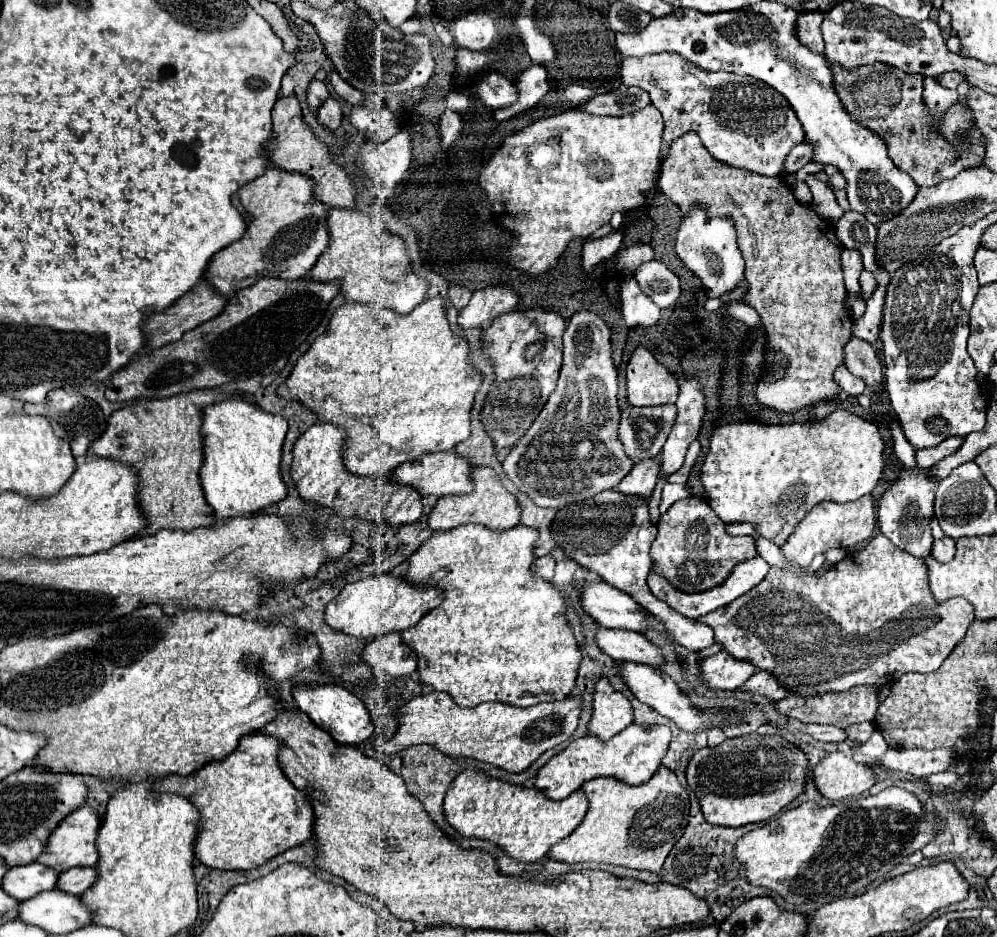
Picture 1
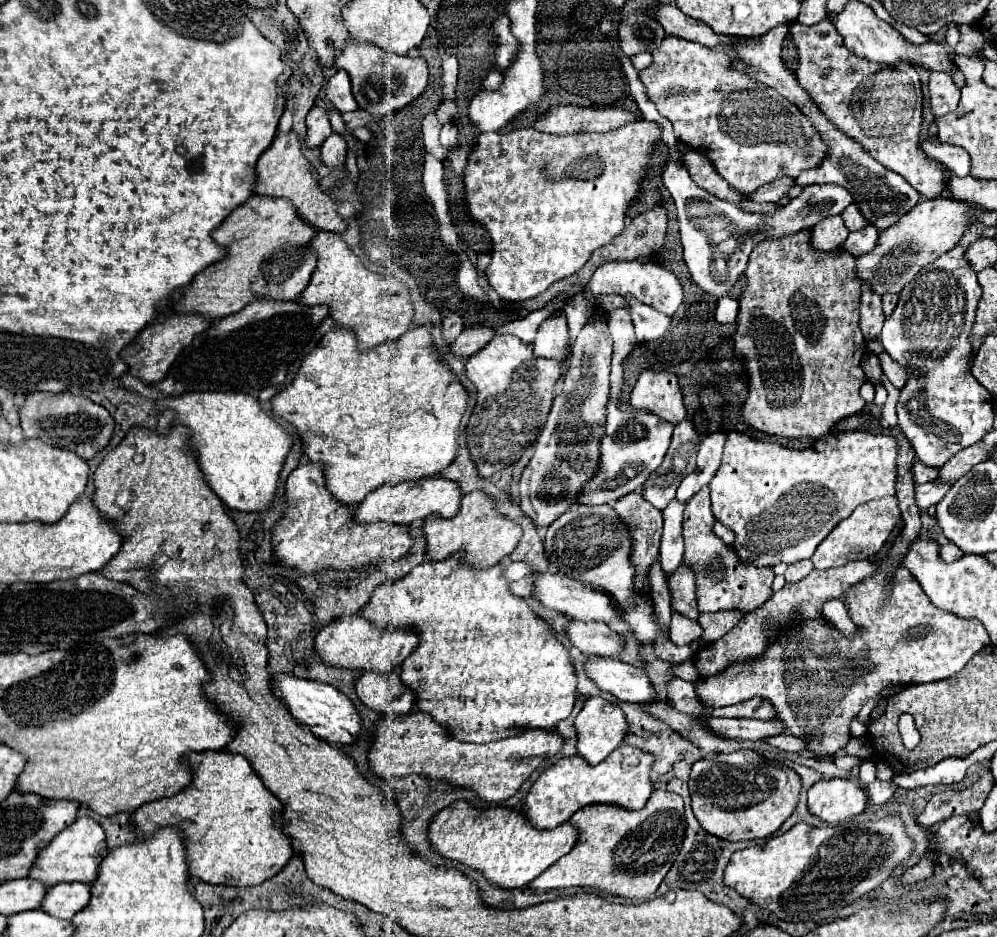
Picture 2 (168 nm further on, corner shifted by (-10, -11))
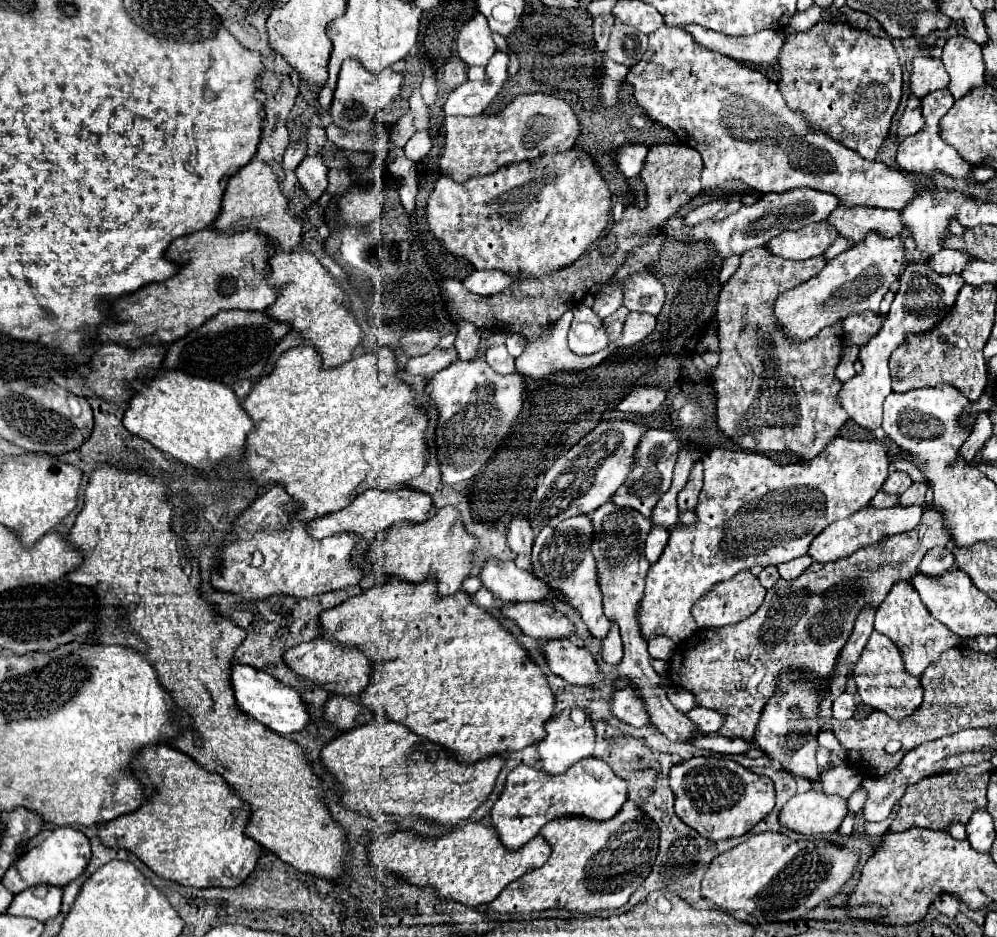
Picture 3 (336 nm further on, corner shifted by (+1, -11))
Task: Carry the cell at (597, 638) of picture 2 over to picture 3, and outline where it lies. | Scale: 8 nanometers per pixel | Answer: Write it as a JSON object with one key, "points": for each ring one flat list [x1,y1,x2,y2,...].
{"points":[[504,603,502,615,514,621,524,635,536,639,574,637,572,623,560,611,544,603]]}

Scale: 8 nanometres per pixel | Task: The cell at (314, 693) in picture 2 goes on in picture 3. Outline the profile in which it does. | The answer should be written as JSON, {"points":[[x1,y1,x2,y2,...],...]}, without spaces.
{"points":[[234,663,230,669,230,685,234,691,236,707,258,723,266,725,270,731,280,735,292,735,304,727,308,727,308,707,302,703,296,689,286,687,272,679,268,673,254,669,250,665]]}

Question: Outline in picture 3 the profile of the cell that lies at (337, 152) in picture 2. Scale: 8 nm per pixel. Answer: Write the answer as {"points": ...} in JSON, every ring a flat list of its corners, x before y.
{"points":[[318,155,306,157,296,169,296,179,298,179,298,185,306,191,306,195,312,201,318,201,320,195,328,187,328,169,324,167,324,163]]}

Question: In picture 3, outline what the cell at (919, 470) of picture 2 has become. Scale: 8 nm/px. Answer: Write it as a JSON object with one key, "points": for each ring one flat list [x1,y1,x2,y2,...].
{"points":[[892,469,890,475,888,475,888,479,884,481,882,491,890,493,890,495,900,495,900,493,904,493,910,485,912,485,912,479,910,479,904,471,896,471,896,469]]}

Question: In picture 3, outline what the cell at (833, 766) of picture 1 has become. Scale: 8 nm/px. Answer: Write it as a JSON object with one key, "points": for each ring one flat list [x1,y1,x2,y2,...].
{"points":[[806,791,802,795,794,795,780,811,780,825,788,831,800,833,808,839,820,839,834,833,842,819,846,817,848,807,844,799,836,799,836,795,828,797,820,791]]}

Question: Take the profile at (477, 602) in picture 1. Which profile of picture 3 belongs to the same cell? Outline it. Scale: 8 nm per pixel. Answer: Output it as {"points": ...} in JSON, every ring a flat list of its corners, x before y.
{"points":[[390,579,386,585,374,585,372,589,364,591,356,597,350,597,342,605,326,609,320,615,320,631,322,631,324,639,346,645,346,647,356,647,372,661,370,683,368,683,366,691,360,693,360,705,380,711,386,719,390,719,394,723,402,723,412,733,416,733,432,743,442,745,450,753,450,757,460,763,478,763,478,761,490,759,490,757,504,757,504,755,510,755,514,751,520,751,520,749,544,739,544,723,552,717,552,711,554,711,554,693,546,685,546,679,544,679,540,667,528,659,528,653,524,651,524,647,518,643,518,639,510,631,506,631,494,617,490,617,490,613,486,613,484,609,470,603,470,595,466,595,462,591,458,591,452,597,440,597,440,595,436,595,436,583,432,583,432,579,428,579,428,583,420,583,420,585]]}

